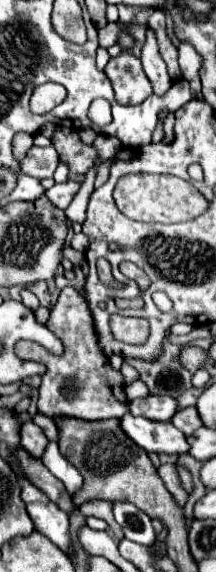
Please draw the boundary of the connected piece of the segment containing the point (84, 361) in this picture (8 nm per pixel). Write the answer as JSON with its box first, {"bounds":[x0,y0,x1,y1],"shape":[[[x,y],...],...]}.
{"bounds":[16,287,128,421],"shape":[[[74,287],[62,289],[58,303],[52,307],[48,319],[50,331],[64,343],[62,355],[52,355],[42,345],[34,341],[18,341],[16,355],[24,361],[38,361],[46,365],[46,373],[42,375],[38,411],[52,421],[58,417],[76,417],[82,421],[104,421],[118,419],[128,413],[128,399],[124,395],[122,373],[110,367],[110,361],[98,347],[98,339],[94,333],[94,325],[90,319],[90,311],[86,301]]]}

